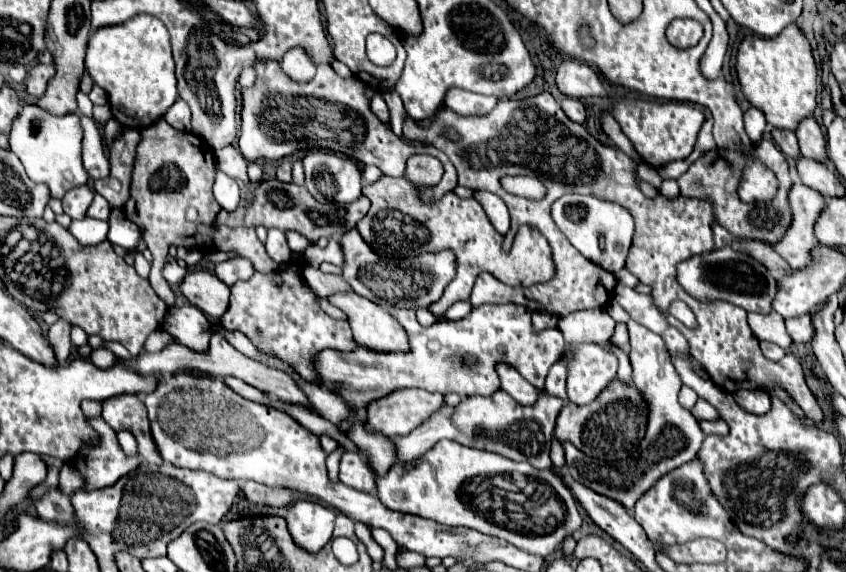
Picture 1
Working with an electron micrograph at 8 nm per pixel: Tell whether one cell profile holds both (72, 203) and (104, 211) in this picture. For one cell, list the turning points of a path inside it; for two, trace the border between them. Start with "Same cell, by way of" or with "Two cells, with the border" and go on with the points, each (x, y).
Two cells, with the border (86, 217), (86, 212), (88, 211), (90, 204), (92, 204), (93, 202), (95, 193)

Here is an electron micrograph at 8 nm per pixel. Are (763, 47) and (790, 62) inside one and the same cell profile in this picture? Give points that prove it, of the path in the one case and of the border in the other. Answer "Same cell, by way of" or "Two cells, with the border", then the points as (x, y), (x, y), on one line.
Same cell, by way of (777, 55)

